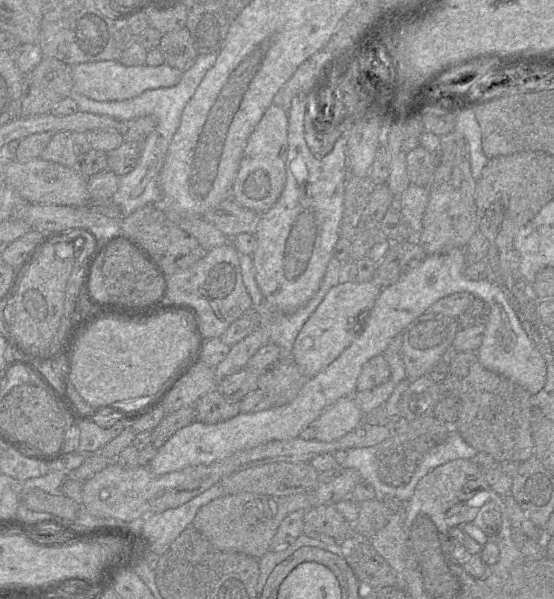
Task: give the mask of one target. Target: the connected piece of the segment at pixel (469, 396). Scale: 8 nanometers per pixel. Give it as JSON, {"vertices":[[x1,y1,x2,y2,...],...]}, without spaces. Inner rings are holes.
{"vertices":[[478,362,468,375,461,379,458,396,459,414,452,426,467,444,478,452,490,454,497,463,504,461,524,462,534,456,531,432,532,395,512,380,486,369]]}

